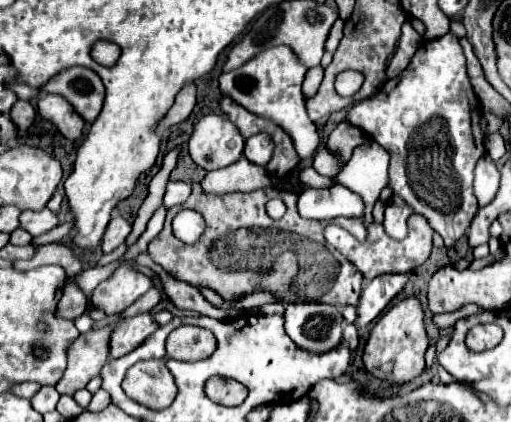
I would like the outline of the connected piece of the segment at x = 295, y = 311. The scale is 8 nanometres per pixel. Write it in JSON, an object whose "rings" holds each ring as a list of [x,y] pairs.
{"rings":[[[301,302],[285,304],[285,332],[289,338],[309,350],[325,352],[341,342],[343,316],[339,306]]]}

